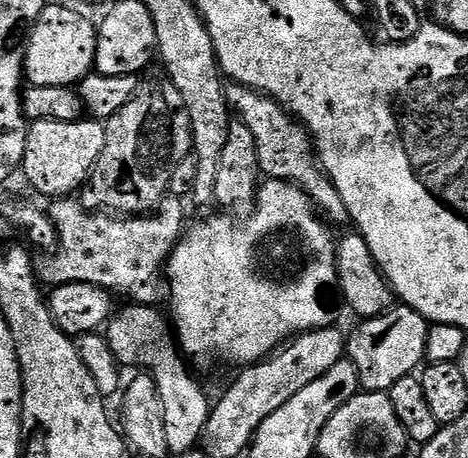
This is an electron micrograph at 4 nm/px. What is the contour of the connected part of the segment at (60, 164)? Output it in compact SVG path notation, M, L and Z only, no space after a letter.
M82 117L78 121L54 121L43 119L32 123L26 137L26 153L22 164L22 175L40 195L49 195L55 201L75 196L80 186L87 184L92 170L102 157L106 145L104 123L91 117Z

